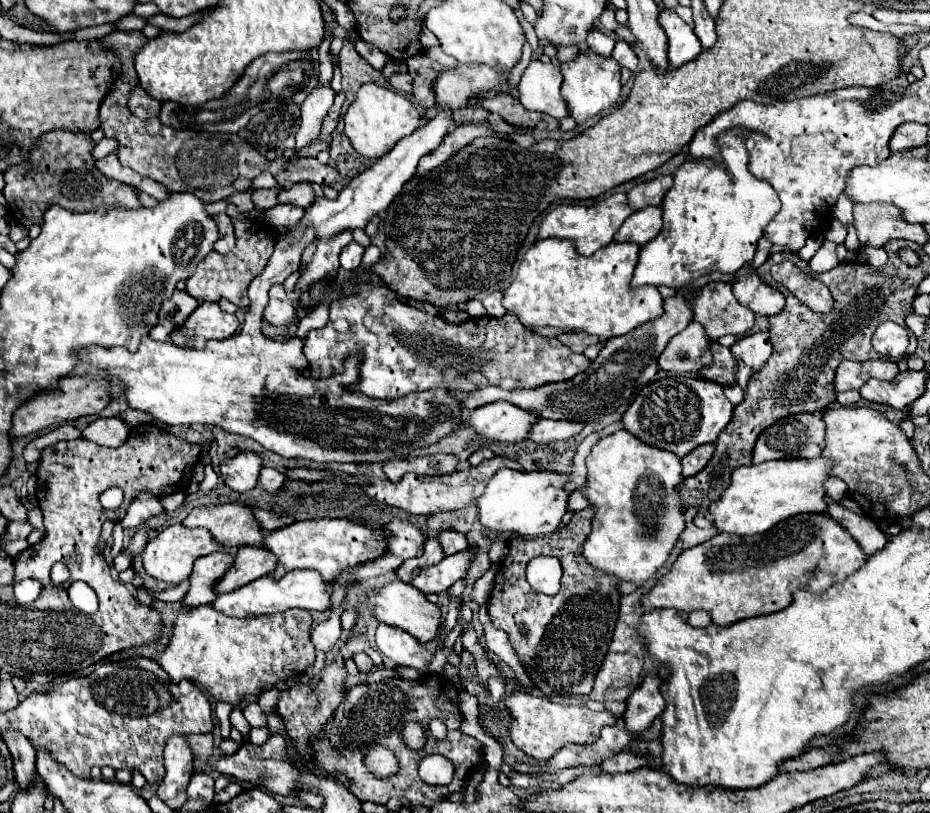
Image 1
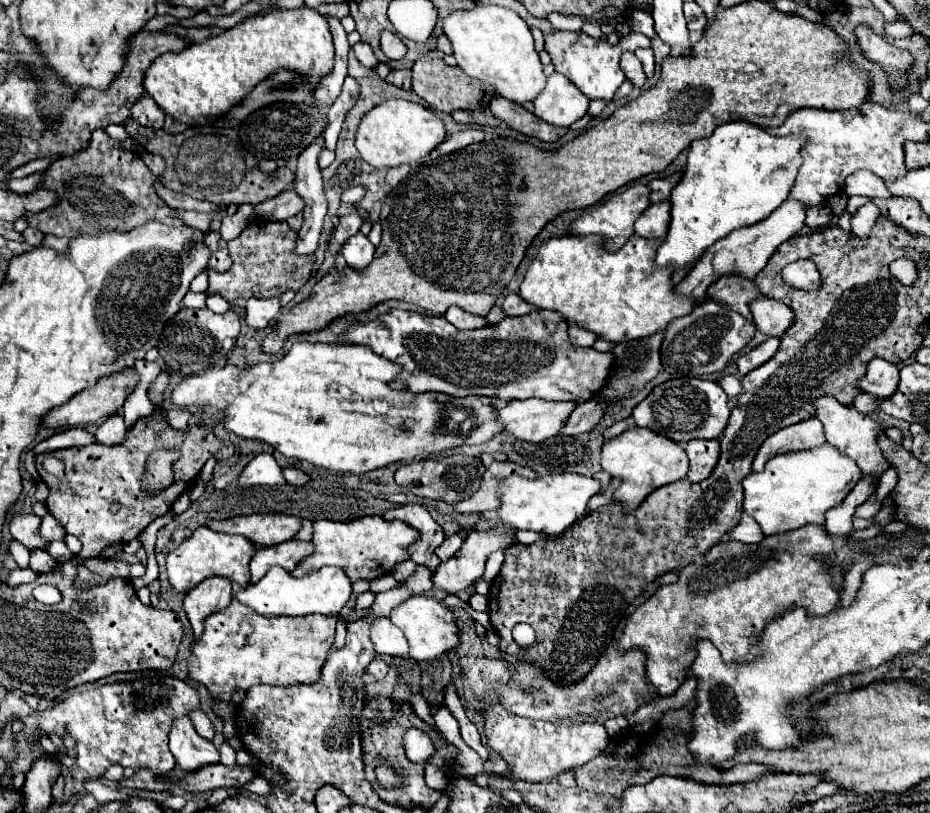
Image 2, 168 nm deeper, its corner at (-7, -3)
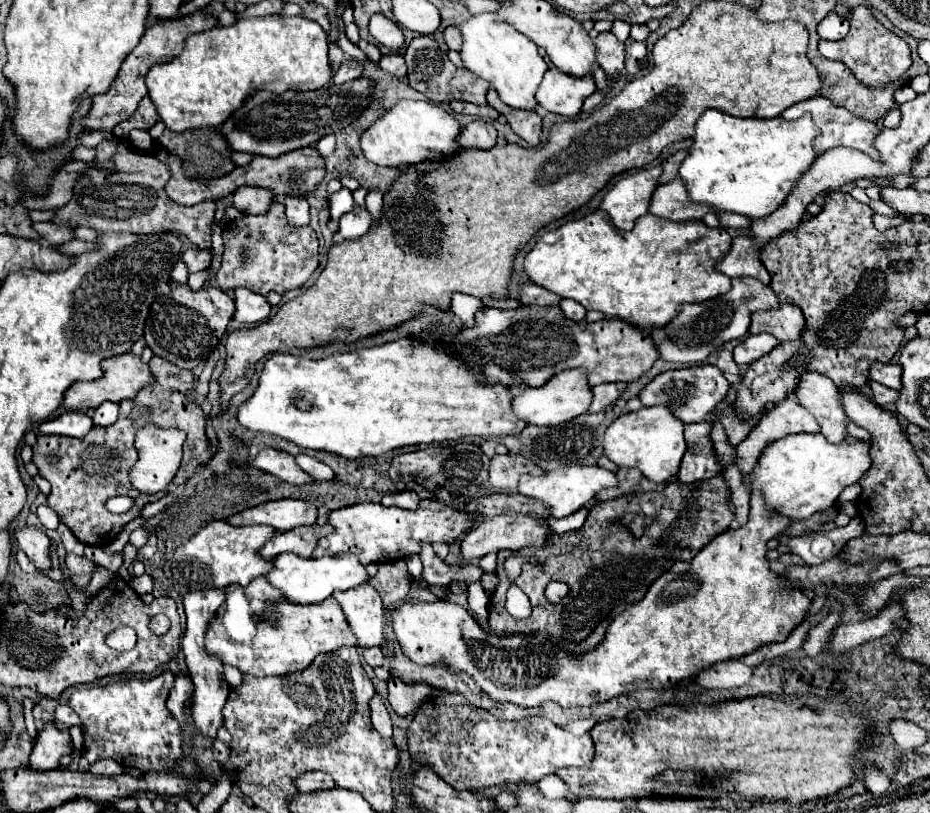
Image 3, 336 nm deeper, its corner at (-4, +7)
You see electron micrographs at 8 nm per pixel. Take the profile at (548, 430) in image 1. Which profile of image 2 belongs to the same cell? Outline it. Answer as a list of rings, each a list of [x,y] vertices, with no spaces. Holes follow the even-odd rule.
[[[585,401],[581,403],[567,419],[567,423],[563,425],[563,429],[559,431],[561,435],[581,435],[591,431],[599,419],[603,417],[603,407],[599,405],[599,401]]]

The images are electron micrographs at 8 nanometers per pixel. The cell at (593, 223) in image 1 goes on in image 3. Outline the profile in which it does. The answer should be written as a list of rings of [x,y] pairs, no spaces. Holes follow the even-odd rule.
[[[662,167],[638,171],[636,175],[622,177],[604,197],[600,209],[606,211],[618,229],[630,231],[634,221],[648,213],[652,193],[658,187]]]

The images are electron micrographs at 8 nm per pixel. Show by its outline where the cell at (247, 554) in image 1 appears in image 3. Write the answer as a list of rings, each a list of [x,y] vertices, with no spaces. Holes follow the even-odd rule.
[[[310,525],[310,527],[296,527],[290,529],[286,533],[278,533],[274,535],[260,551],[262,557],[266,559],[274,559],[280,553],[292,551],[300,557],[310,557],[316,541],[320,537],[326,537],[328,533],[332,533],[332,525]]]

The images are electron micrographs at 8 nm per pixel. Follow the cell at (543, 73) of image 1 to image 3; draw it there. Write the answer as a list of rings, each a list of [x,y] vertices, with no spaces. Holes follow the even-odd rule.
[[[552,67],[546,71],[542,79],[536,99],[546,111],[558,113],[562,117],[574,117],[578,115],[584,99],[590,97],[594,91],[596,91],[596,85],[592,75],[568,77],[566,73]]]

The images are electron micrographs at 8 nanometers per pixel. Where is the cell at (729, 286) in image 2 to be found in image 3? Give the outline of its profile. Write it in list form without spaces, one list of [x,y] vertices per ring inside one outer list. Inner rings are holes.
[[[734,237],[732,249],[718,265],[718,271],[722,271],[728,277],[754,277],[762,281],[764,285],[770,283],[770,273],[764,269],[760,261],[760,251],[756,249],[756,241],[752,237]]]

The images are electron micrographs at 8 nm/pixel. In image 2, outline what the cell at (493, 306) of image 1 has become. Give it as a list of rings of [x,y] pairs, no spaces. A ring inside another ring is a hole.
[[[509,293],[501,305],[501,309],[505,311],[507,317],[519,317],[519,315],[527,315],[531,311],[535,311],[535,307],[531,307],[529,303],[525,303],[519,295]]]

